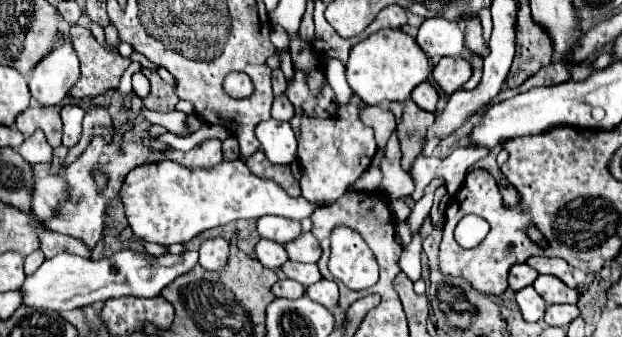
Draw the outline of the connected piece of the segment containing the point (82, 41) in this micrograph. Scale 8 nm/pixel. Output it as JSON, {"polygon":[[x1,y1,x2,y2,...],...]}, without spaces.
{"polygon":[[72,27,70,39,76,55,80,57,80,79,74,83,70,95,76,99,92,99,118,87,130,59,104,49,90,29]]}

